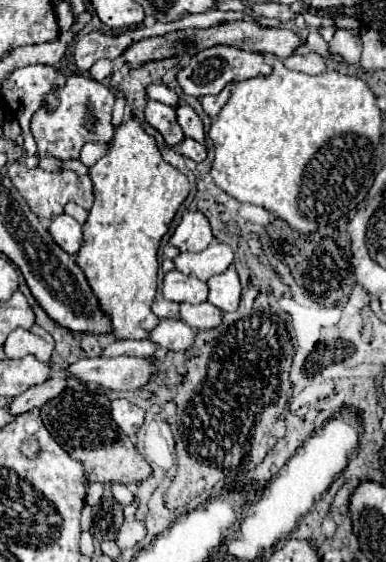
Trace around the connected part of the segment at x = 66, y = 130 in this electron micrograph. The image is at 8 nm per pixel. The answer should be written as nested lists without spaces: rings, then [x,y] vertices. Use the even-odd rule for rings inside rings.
[[[74,72],[68,76],[66,86],[58,92],[60,98],[60,106],[56,108],[54,114],[48,114],[46,110],[36,112],[34,120],[30,124],[32,134],[38,142],[38,154],[40,156],[54,156],[60,160],[70,160],[70,158],[78,158],[80,148],[90,142],[90,140],[100,140],[100,142],[110,142],[114,136],[114,128],[110,124],[112,118],[112,108],[114,108],[114,92],[108,90],[104,84],[90,80],[88,74],[80,74]],[[86,104],[94,106],[94,116],[98,116],[98,128],[94,128],[94,132],[86,132],[86,128],[82,128],[82,120],[86,118]]]

